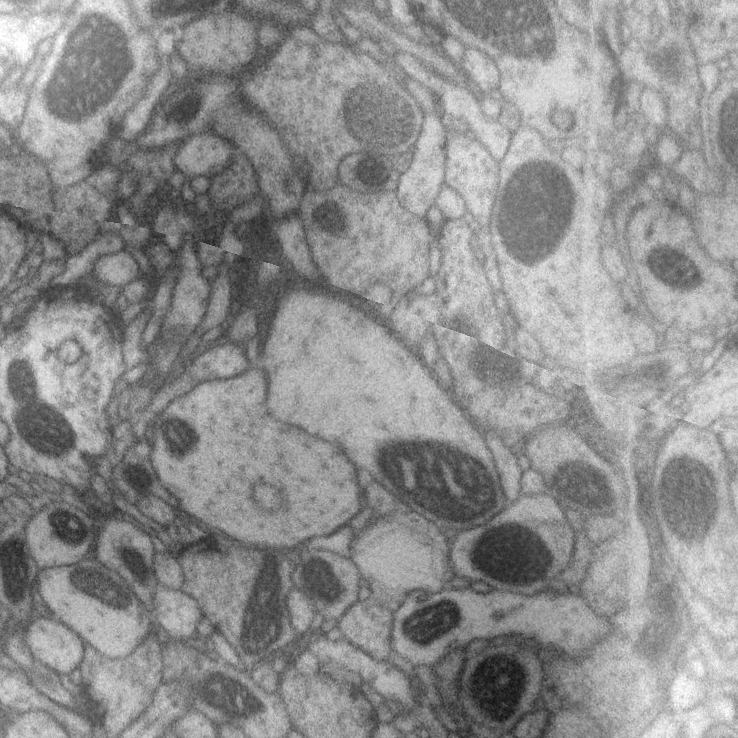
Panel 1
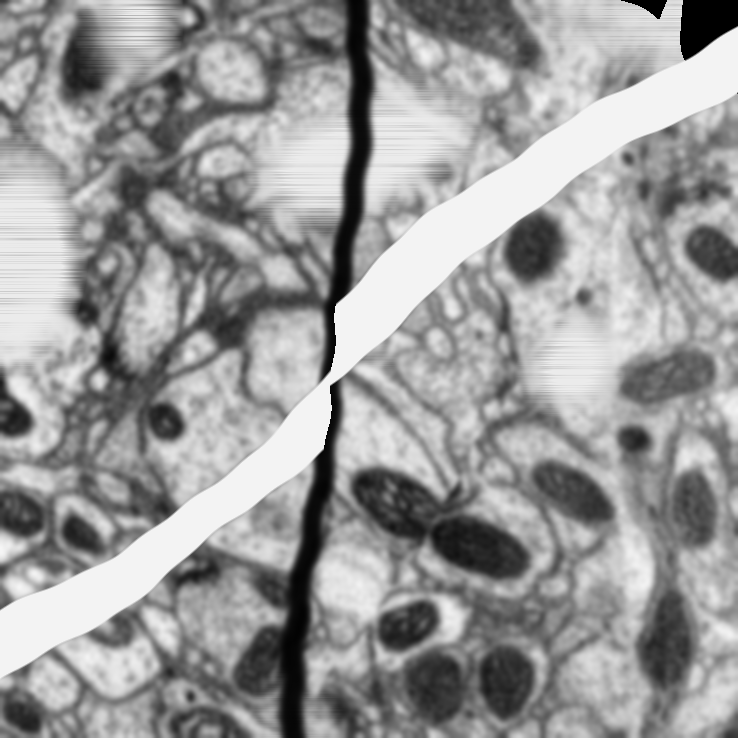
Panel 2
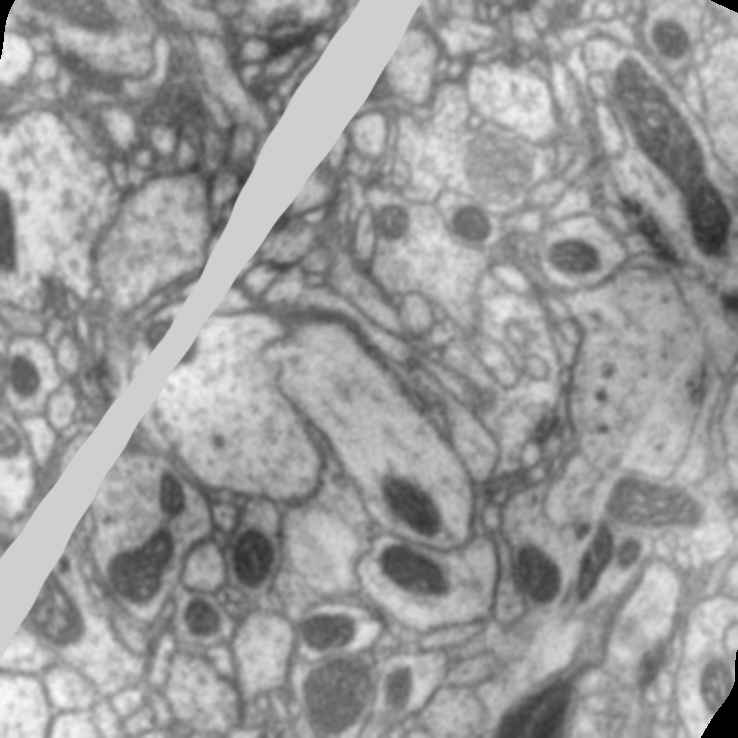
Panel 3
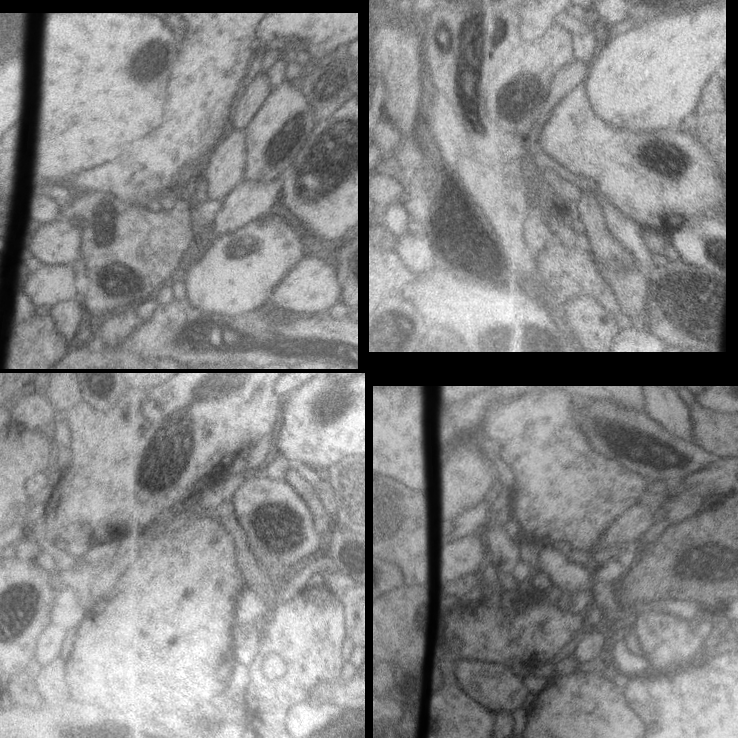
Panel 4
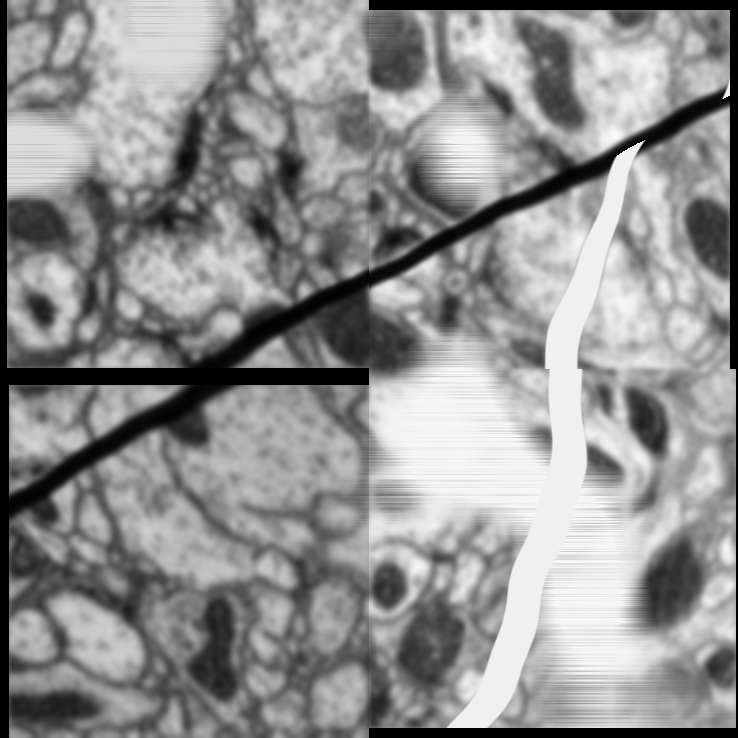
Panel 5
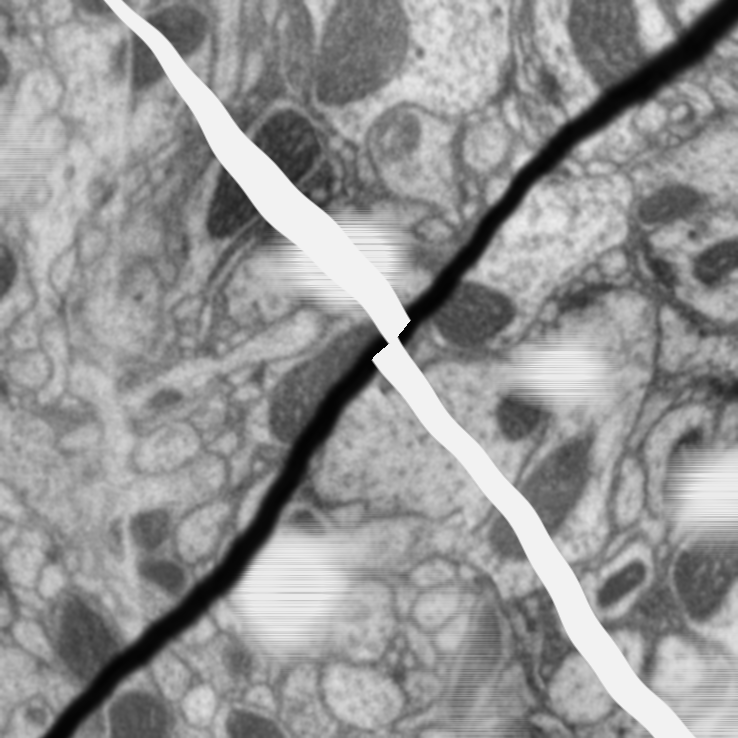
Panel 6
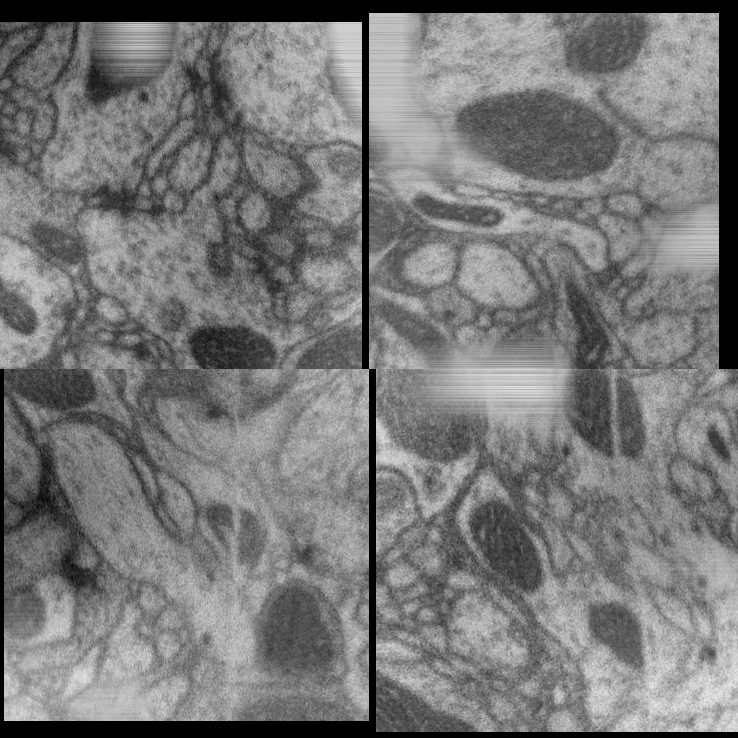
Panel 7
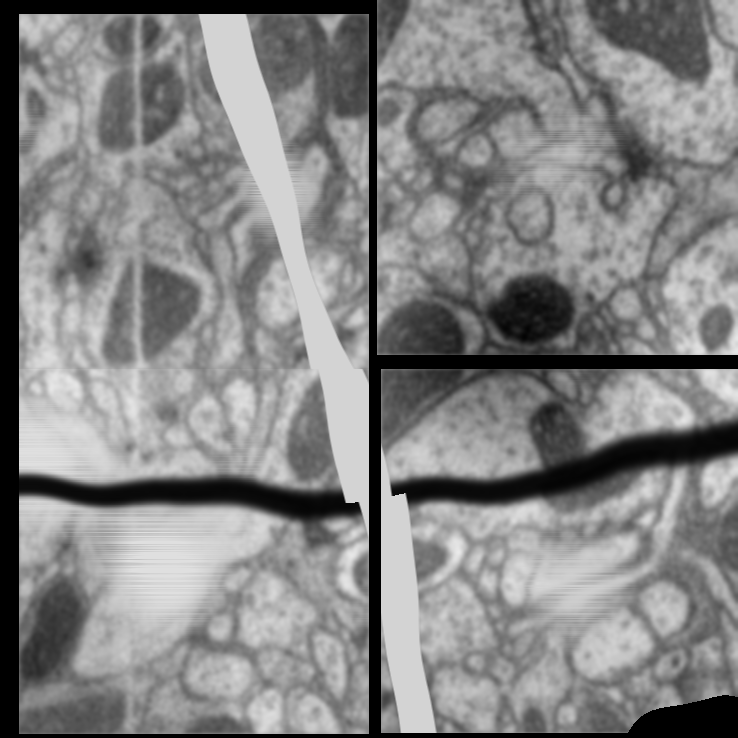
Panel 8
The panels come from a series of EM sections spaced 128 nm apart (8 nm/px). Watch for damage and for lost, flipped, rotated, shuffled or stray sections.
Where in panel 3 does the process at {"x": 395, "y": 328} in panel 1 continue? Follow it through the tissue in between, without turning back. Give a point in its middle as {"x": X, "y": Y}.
{"x": 414, "y": 314}

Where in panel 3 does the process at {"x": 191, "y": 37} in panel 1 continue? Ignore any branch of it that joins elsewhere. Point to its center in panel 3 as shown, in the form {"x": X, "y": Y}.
{"x": 410, "y": 58}

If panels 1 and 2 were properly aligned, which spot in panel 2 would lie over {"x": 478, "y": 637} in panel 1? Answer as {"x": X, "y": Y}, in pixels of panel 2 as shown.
{"x": 471, "y": 640}

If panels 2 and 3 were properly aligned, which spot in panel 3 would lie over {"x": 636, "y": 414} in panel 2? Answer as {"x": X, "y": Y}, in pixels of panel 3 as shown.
{"x": 618, "y": 523}

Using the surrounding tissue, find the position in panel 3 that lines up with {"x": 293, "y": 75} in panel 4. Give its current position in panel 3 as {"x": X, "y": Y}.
{"x": 36, "y": 312}

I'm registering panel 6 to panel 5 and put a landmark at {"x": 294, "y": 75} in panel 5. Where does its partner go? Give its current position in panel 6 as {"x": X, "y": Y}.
{"x": 465, "y": 83}

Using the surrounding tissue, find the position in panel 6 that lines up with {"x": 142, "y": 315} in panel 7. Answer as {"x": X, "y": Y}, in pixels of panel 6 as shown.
{"x": 577, "y": 273}

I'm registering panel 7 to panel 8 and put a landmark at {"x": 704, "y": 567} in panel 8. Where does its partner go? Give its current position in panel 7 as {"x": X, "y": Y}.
{"x": 409, "y": 239}

